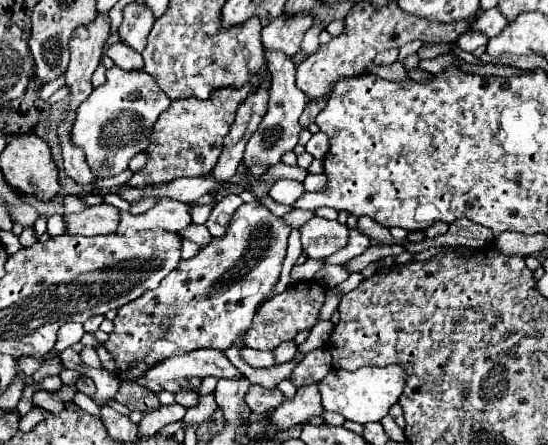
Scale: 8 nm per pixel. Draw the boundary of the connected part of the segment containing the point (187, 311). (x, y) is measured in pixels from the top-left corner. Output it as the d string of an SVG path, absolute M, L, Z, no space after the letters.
M242 203L226 237L212 239L194 259L180 261L158 289L122 307L114 319L114 333L104 343L118 365L118 377L136 379L154 363L200 347L226 351L240 331L248 329L256 307L274 289L286 255L290 225L262 203Z

